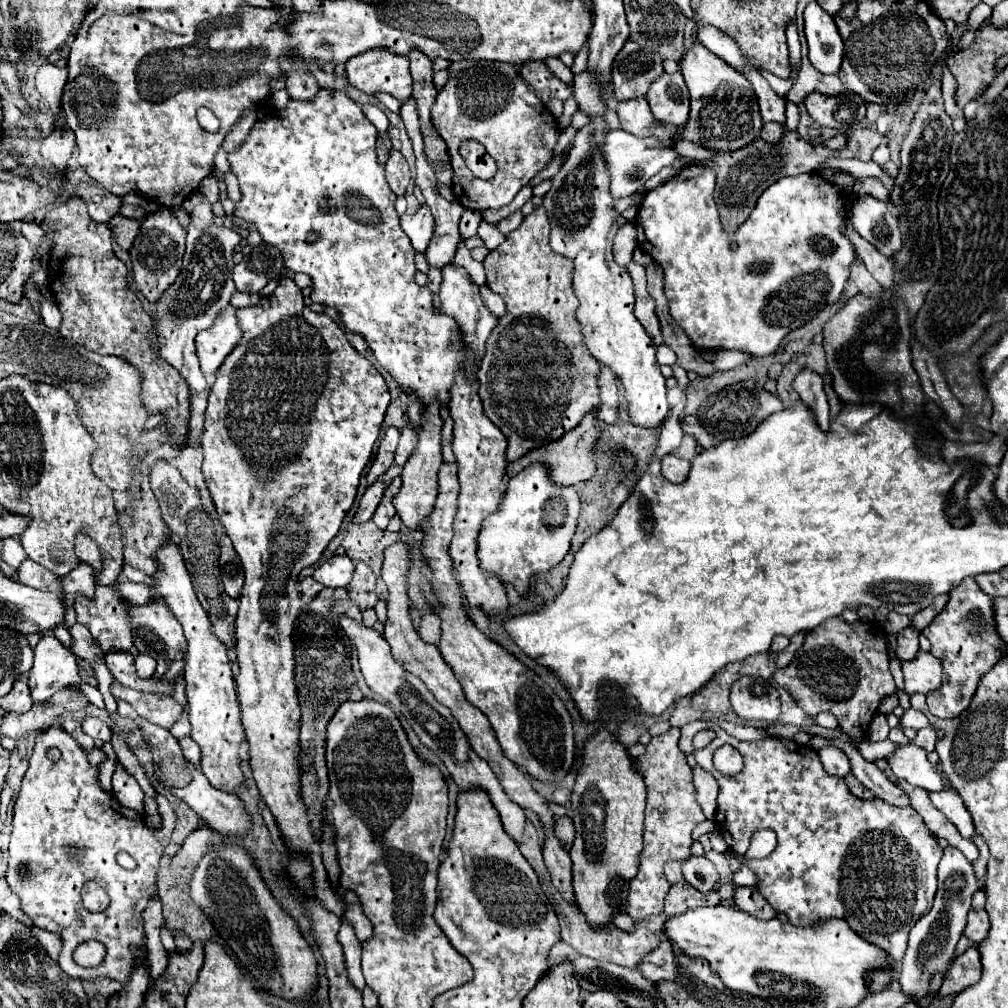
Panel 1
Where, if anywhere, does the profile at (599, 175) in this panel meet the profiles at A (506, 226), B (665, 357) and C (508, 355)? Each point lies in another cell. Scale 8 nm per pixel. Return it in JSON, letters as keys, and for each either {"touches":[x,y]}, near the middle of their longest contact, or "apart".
{"A":"apart","B":{"touches":[656,356]},"C":{"touches":[571,286]}}

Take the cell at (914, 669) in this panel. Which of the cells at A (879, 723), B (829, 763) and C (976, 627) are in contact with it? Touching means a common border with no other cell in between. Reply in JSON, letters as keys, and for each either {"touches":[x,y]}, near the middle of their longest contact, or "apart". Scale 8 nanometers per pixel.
{"A":"apart","B":"apart","C":{"touches":[942,671]}}

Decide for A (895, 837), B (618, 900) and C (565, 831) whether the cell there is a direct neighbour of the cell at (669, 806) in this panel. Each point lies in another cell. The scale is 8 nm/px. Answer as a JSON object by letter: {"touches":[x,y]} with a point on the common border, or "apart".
{"A":{"touches":[678,743]},"B":{"touches":[642,832]},"C":"apart"}

